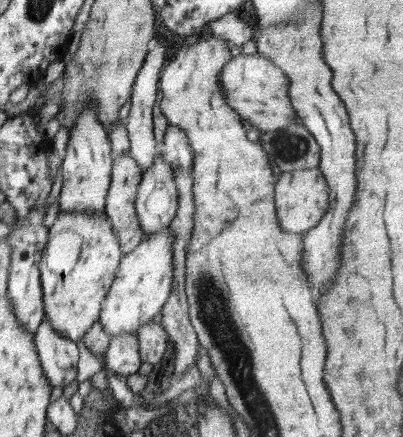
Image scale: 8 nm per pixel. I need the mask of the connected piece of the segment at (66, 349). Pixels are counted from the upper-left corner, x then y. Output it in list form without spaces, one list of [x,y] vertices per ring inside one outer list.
[[[42,320],[34,337],[36,353],[40,360],[41,370],[48,384],[53,388],[64,388],[77,378],[79,364],[78,345],[59,336]]]

